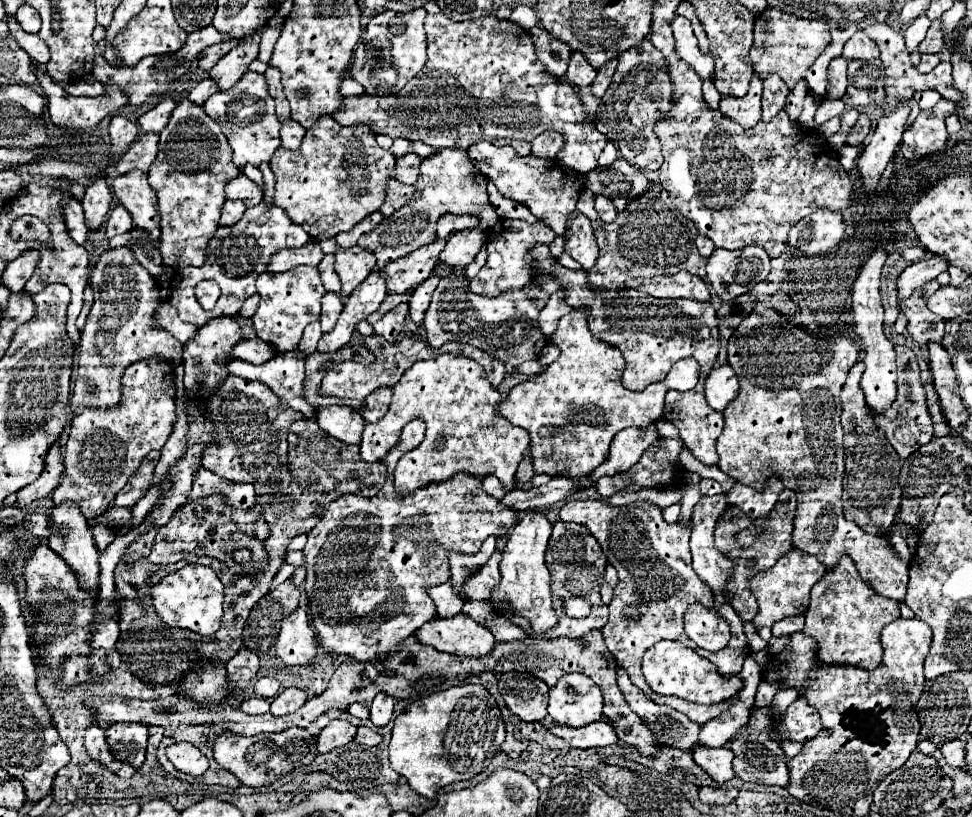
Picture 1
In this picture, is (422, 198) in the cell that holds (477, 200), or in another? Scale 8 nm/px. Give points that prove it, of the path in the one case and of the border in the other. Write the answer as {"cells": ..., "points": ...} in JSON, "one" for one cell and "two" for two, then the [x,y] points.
{"cells":"one","points":[[427,197]]}

